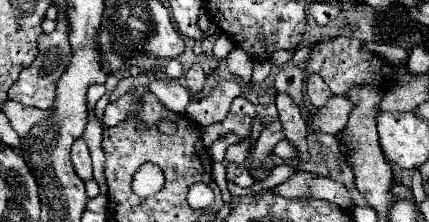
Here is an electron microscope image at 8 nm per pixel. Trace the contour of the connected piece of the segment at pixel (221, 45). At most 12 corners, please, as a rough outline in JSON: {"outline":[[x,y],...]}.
{"outline":[[223,32],[215,41],[213,53],[218,60],[226,58],[236,45]]}

